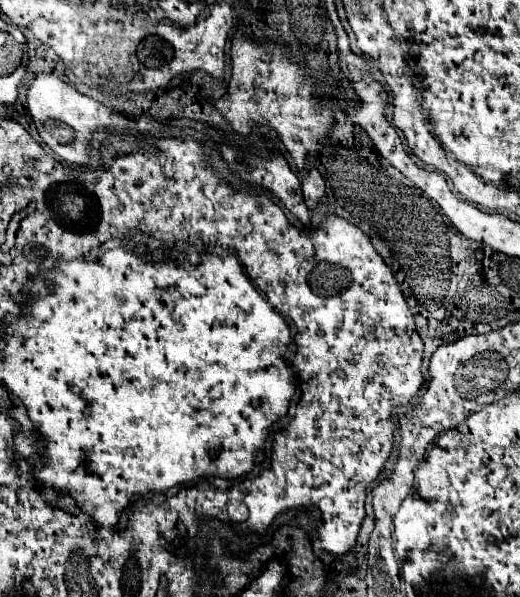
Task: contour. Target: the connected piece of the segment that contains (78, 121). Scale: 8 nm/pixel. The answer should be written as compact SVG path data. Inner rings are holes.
M39 73L31 85L27 87L27 109L29 115L37 127L37 133L41 135L43 143L57 153L63 161L75 163L75 165L87 165L89 155L87 155L87 145L89 145L89 135L99 129L99 127L113 127L113 129L123 129L127 127L127 119L105 105L93 101L91 97L81 95L67 83L63 83L55 75Z

